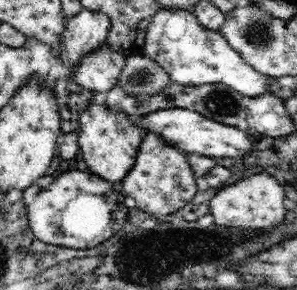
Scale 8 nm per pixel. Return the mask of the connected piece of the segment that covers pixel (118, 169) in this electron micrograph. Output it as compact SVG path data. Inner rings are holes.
M91 99L90 105L80 114L80 129L78 143L81 158L86 162L88 171L107 182L115 184L122 182L135 164L137 150L143 140L141 131L135 122L131 121L127 113L113 111L107 105L99 105Z

